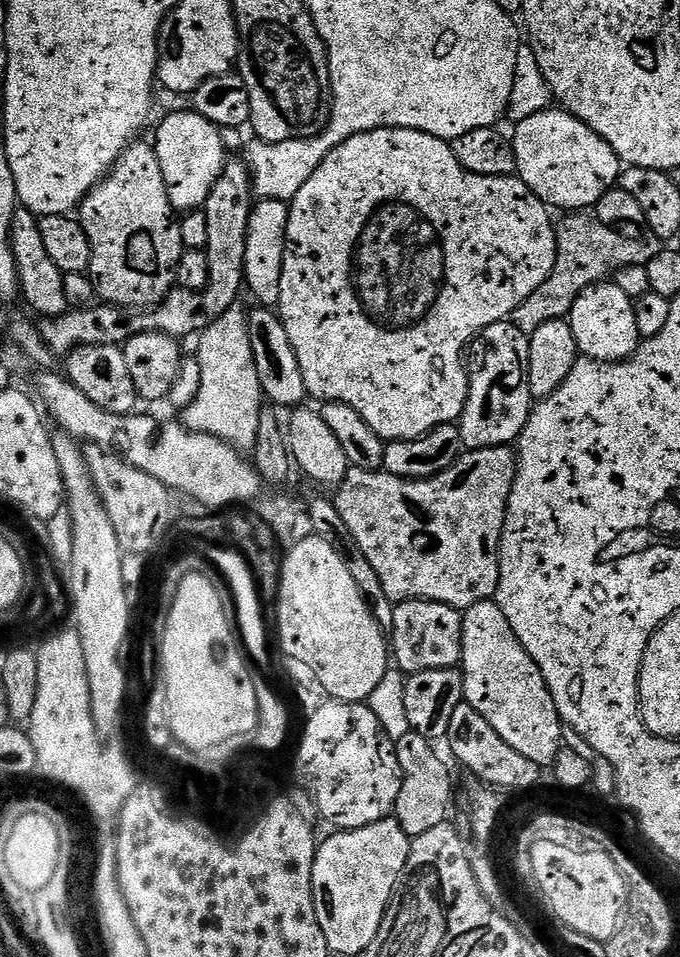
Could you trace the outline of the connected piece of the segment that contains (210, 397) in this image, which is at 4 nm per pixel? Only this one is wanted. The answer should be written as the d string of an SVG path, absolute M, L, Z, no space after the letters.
M240 306L226 310L222 318L199 333L199 340L200 349L195 349L194 354L202 366L202 386L198 386L194 402L183 409L182 423L192 432L225 440L237 450L251 450L256 447L258 418L265 398L258 382L258 366L254 366L254 352L250 350L248 312Z

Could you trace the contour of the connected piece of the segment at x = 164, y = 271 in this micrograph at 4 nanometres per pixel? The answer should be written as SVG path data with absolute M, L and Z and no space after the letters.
M133 142L128 145L128 149L116 159L112 169L108 172L103 180L100 180L93 186L86 195L84 201L81 202L78 209L78 219L80 225L86 230L86 238L90 238L90 266L88 272L92 278L92 284L96 287L96 296L105 304L116 304L120 308L135 308L137 310L151 310L156 305L162 303L167 298L169 292L172 291L176 284L176 267L185 252L184 243L182 242L182 234L180 233L180 225L178 223L177 213L174 211L170 198L166 194L166 182L162 178L162 166L158 166L158 158L156 157L156 149L151 143L140 144L141 142Z

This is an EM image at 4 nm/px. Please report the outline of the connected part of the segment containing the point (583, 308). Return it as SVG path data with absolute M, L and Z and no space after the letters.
M614 282L591 284L582 290L574 302L570 317L577 353L598 362L618 362L635 354L642 343L638 322L634 319L635 309L634 301L624 291L618 290Z

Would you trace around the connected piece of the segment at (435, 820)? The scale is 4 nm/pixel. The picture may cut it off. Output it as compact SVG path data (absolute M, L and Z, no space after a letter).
M413 731L396 741L398 762L402 766L402 790L398 794L394 818L409 838L426 834L426 830L434 830L434 826L445 823L452 808L452 776L432 748L435 748L433 741Z

